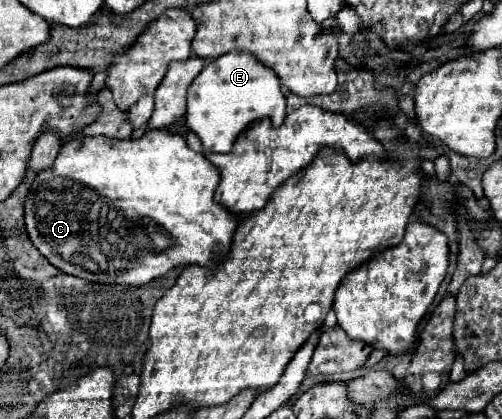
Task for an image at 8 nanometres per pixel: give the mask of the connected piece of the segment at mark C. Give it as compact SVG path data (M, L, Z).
M146 131L140 139L106 139L106 137L76 137L66 141L60 151L56 161L52 163L50 169L42 171L42 175L36 175L36 179L30 185L30 191L24 201L24 223L26 223L26 233L30 235L30 241L38 251L58 269L62 269L68 275L82 277L88 281L98 281L98 283L122 283L122 285L146 285L156 277L162 277L164 273L176 269L178 265L202 265L202 267L214 267L222 257L228 253L232 235L238 227L238 217L232 215L230 211L224 211L220 203L214 201L214 193L220 181L218 169L202 155L192 151L184 137L166 133L166 131Z

